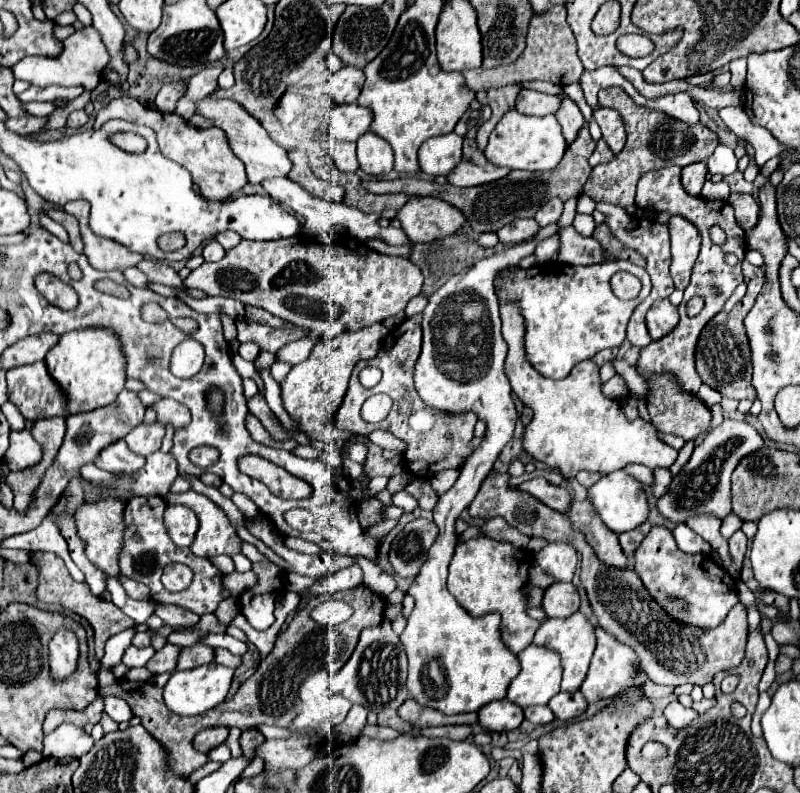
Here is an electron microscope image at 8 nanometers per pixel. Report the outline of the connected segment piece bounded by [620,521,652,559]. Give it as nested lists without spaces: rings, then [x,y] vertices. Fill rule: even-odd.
[[[646,521],[644,525],[636,527],[634,531],[620,533],[620,545],[622,545],[622,551],[624,551],[624,555],[626,555],[626,557],[630,557],[630,559],[632,559],[634,551],[636,551],[636,549],[638,549],[638,545],[642,543],[642,539],[648,535],[650,527],[652,527],[652,525]]]

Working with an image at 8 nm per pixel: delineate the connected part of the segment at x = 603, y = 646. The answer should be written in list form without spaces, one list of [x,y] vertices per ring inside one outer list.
[[[596,627],[596,637],[598,637],[598,647],[594,651],[592,663],[590,663],[590,671],[580,687],[580,691],[584,693],[584,697],[588,697],[588,703],[596,703],[600,699],[612,699],[618,693],[622,693],[624,689],[630,687],[642,687],[646,683],[646,673],[640,667],[640,659],[636,657],[634,649],[616,641],[616,637],[608,635],[604,629]]]

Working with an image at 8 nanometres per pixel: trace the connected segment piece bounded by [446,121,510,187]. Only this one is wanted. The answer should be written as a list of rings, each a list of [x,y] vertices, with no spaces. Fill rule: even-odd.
[[[478,121],[474,127],[468,129],[468,133],[464,135],[462,161],[460,161],[460,165],[456,165],[456,169],[452,169],[452,173],[446,175],[448,183],[452,183],[456,187],[474,187],[474,185],[490,183],[490,181],[502,179],[510,173],[510,169],[506,169],[506,167],[496,167],[496,165],[488,163],[488,159],[484,157],[484,151],[480,151],[476,147],[476,131],[480,125],[482,125],[482,121]]]

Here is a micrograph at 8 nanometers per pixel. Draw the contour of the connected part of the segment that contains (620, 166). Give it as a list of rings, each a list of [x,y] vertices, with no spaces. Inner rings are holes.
[[[620,87],[602,89],[598,93],[598,101],[600,101],[600,105],[612,107],[622,115],[622,119],[626,123],[628,141],[626,141],[624,149],[618,155],[614,155],[612,161],[602,163],[592,169],[582,191],[596,202],[614,203],[618,207],[630,207],[630,205],[634,205],[636,183],[644,173],[654,171],[654,169],[662,169],[664,165],[686,167],[686,165],[692,165],[698,161],[706,163],[718,145],[718,135],[714,131],[710,131],[708,127],[684,125],[684,123],[668,117],[666,113],[640,107]]]

